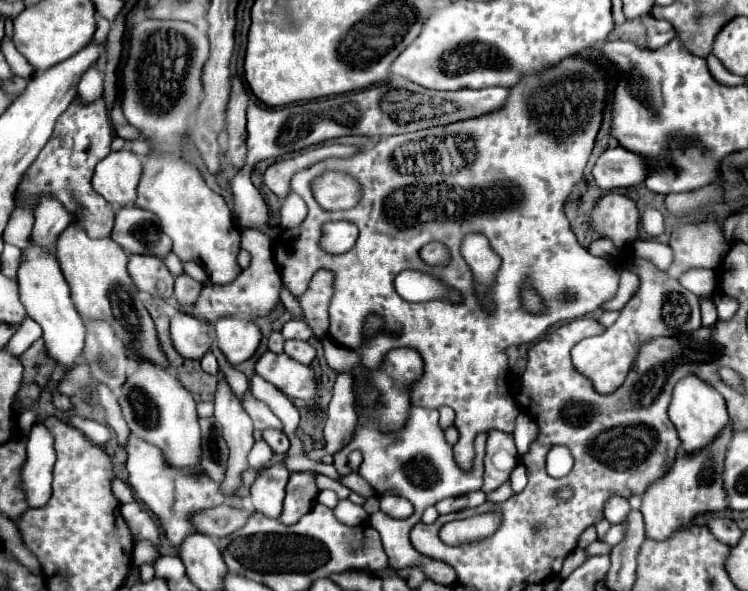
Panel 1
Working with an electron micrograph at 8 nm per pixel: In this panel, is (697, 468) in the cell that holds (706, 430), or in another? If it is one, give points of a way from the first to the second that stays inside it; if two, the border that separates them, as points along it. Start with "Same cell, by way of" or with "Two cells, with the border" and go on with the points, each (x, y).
Two cells, with the border (683, 453), (691, 457), (698, 451), (703, 450), (704, 447), (713, 443), (713, 440), (720, 435), (720, 431), (730, 421)

